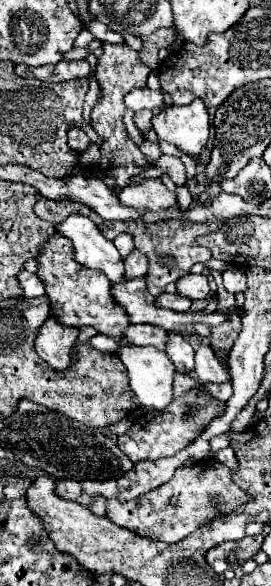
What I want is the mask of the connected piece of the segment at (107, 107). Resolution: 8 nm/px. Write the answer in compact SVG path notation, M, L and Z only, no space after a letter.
M105 43L103 45L105 53L99 57L97 63L97 71L95 77L99 81L101 87L101 101L93 107L91 111L91 123L95 127L95 131L105 139L105 143L101 145L101 161L99 165L93 165L93 173L97 179L105 181L109 185L109 189L117 195L133 175L139 175L151 167L155 167L155 161L147 159L139 147L135 145L135 141L129 137L125 125L123 125L123 113L125 113L125 103L123 97L139 87L147 85L147 77L151 73L151 69L147 65L143 65L137 57L137 51L133 51L129 45L113 45L113 43Z

